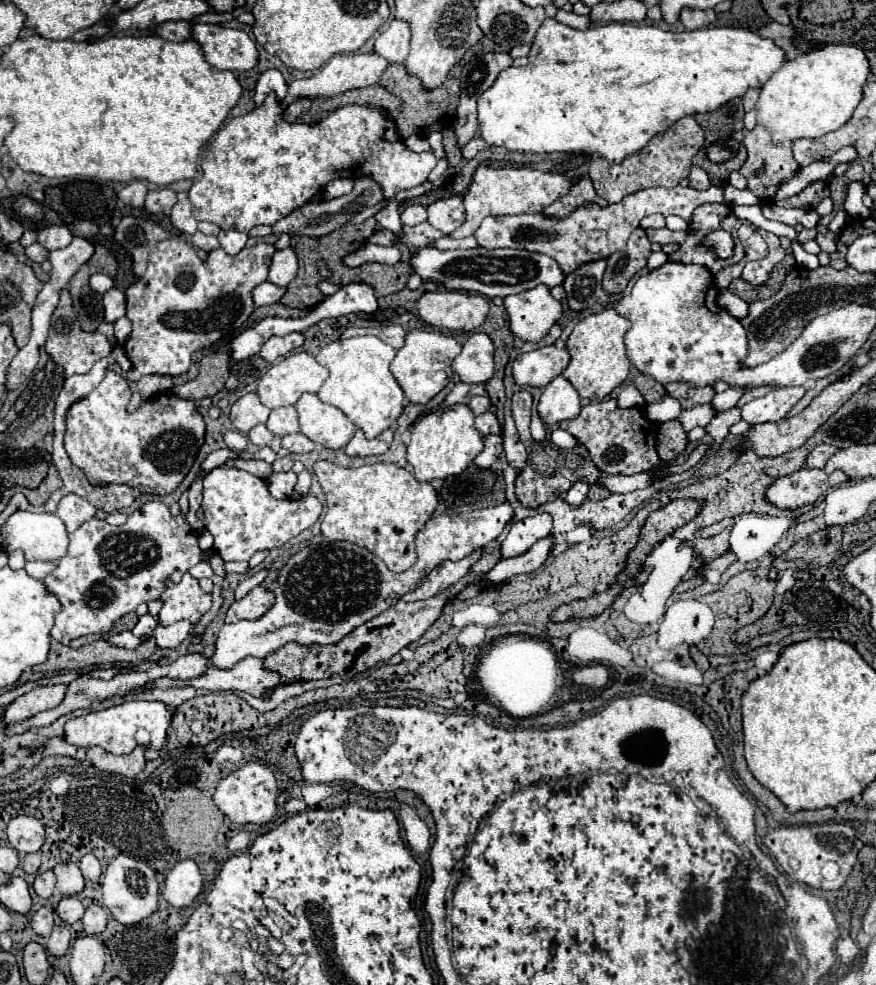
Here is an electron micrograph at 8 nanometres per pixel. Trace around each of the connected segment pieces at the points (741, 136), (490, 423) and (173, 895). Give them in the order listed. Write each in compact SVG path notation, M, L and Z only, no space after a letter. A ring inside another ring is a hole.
M756 127L756 129L752 129L752 131L742 129L742 131L734 133L734 139L736 139L738 143L742 143L742 145L746 147L746 151L748 151L748 157L746 157L742 169L740 169L740 173L742 173L742 175L746 177L746 181L748 181L748 189L758 197L760 205L772 203L774 197L776 197L776 191L778 191L780 183L792 179L792 177L796 175L796 171L798 171L798 165L796 165L794 157L792 157L792 147L790 147L790 145L788 145L788 147L786 147L786 145L784 145L784 147L772 145L772 141L770 141L770 137L768 137L768 131L766 131L764 127ZM758 169L764 169L764 175L758 177L758 175L756 175Z
M482 413L480 417L476 417L476 429L482 433L482 435L490 435L490 433L494 433L494 435L498 435L502 429L500 429L500 425L498 425L498 419L496 419L496 415L494 413Z
M192 859L180 861L166 875L162 897L176 909L188 907L202 891L202 875Z

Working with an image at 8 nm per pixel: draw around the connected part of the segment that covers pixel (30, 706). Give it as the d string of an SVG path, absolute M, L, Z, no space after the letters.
M46 685L46 687L32 689L30 693L18 697L14 703L8 705L8 709L4 713L4 723L6 725L18 723L40 711L54 709L64 699L64 689L66 689L66 685Z

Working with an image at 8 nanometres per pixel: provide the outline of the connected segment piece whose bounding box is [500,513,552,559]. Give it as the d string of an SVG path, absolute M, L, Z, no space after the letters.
M536 513L534 517L512 523L510 531L500 543L502 559L526 553L538 539L548 537L550 529L552 529L552 517L548 517L548 513Z

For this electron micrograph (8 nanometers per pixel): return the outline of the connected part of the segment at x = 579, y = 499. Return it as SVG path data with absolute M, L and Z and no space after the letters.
M578 481L576 485L572 485L572 489L566 493L566 501L572 505L572 507L580 507L584 501L586 501L586 495L588 495L588 485L584 485L582 481Z

